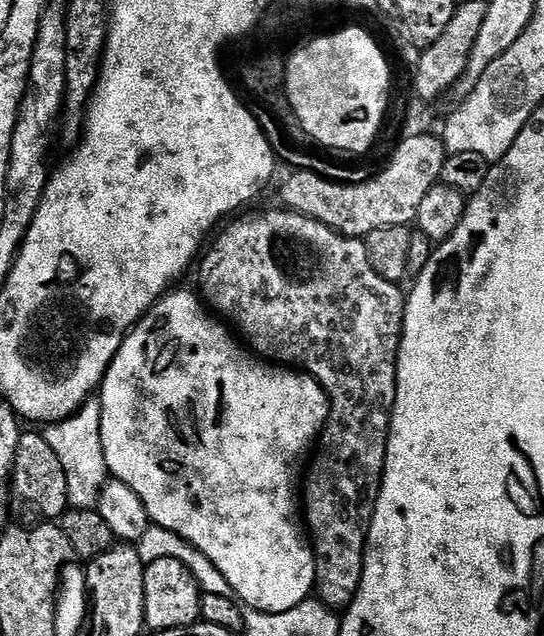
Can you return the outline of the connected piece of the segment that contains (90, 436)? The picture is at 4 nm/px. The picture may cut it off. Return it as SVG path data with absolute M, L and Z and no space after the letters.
M87 399L86 403L65 420L45 425L44 435L48 446L56 450L60 466L64 466L64 478L68 480L68 498L71 509L93 509L98 503L98 494L108 479L108 469L102 445L102 409L99 401Z

